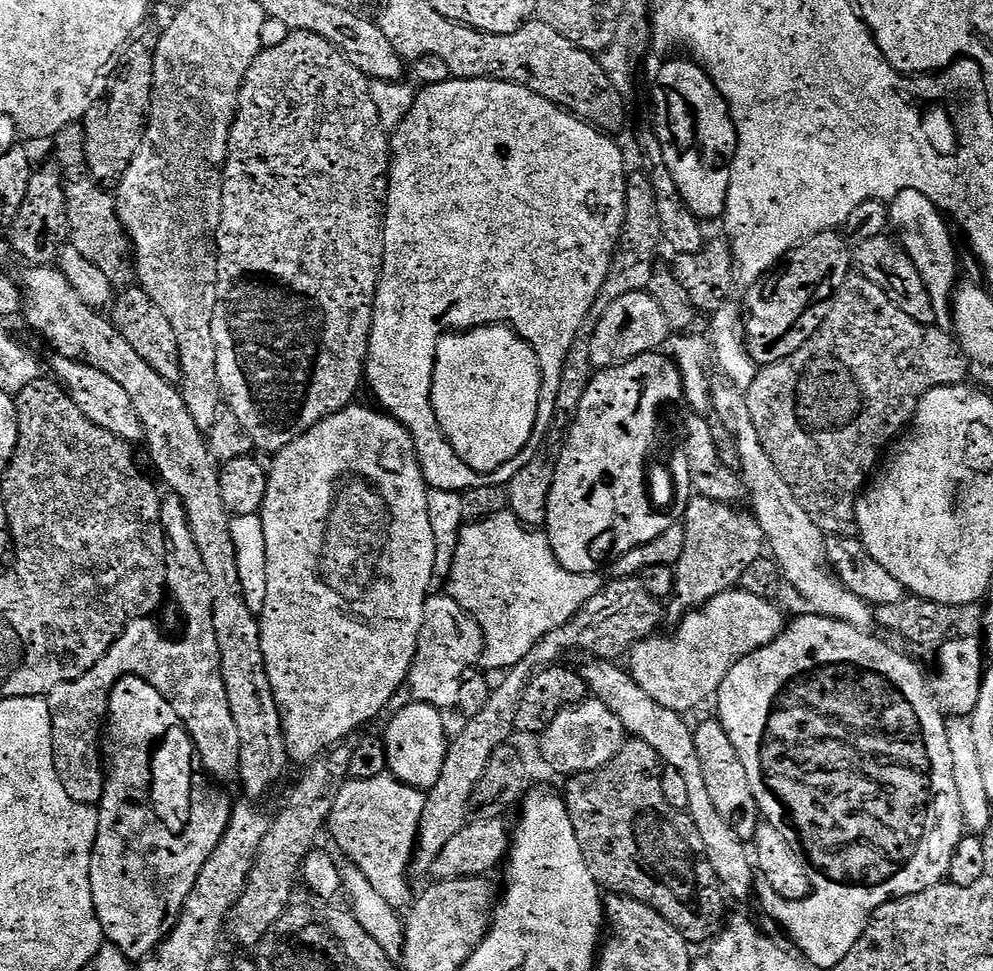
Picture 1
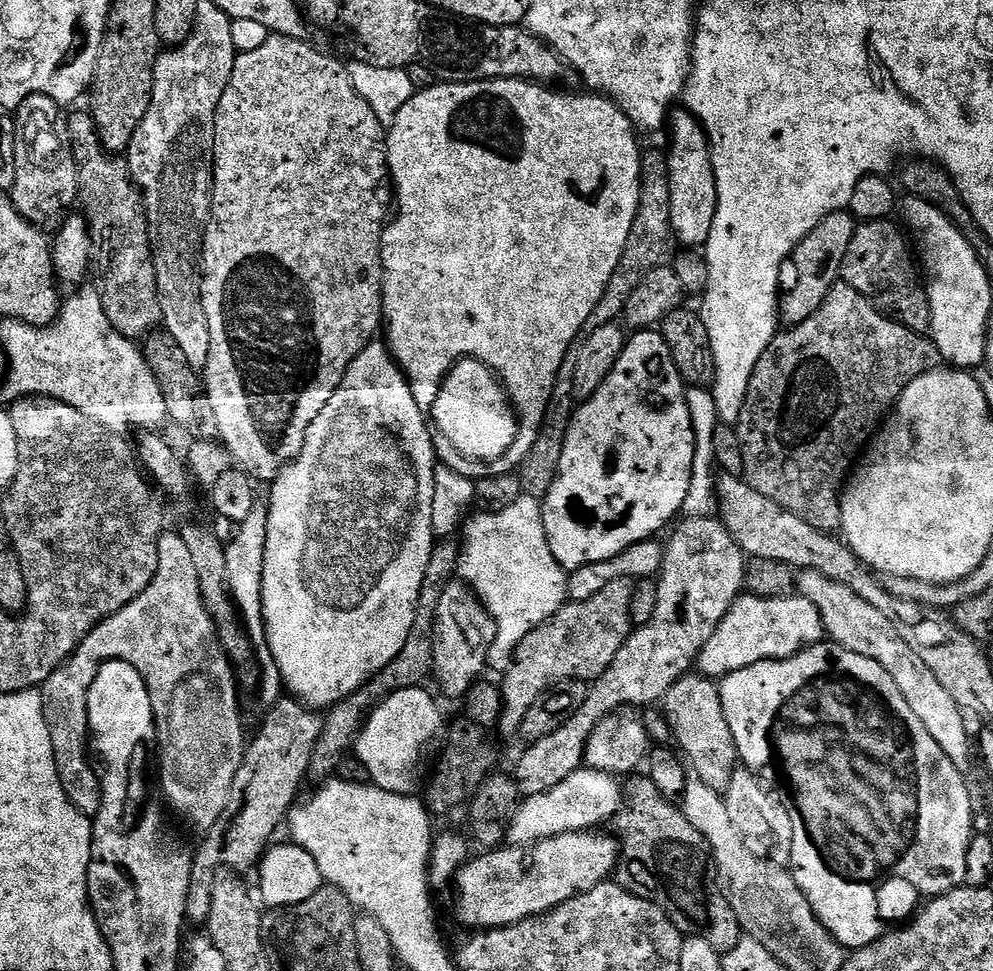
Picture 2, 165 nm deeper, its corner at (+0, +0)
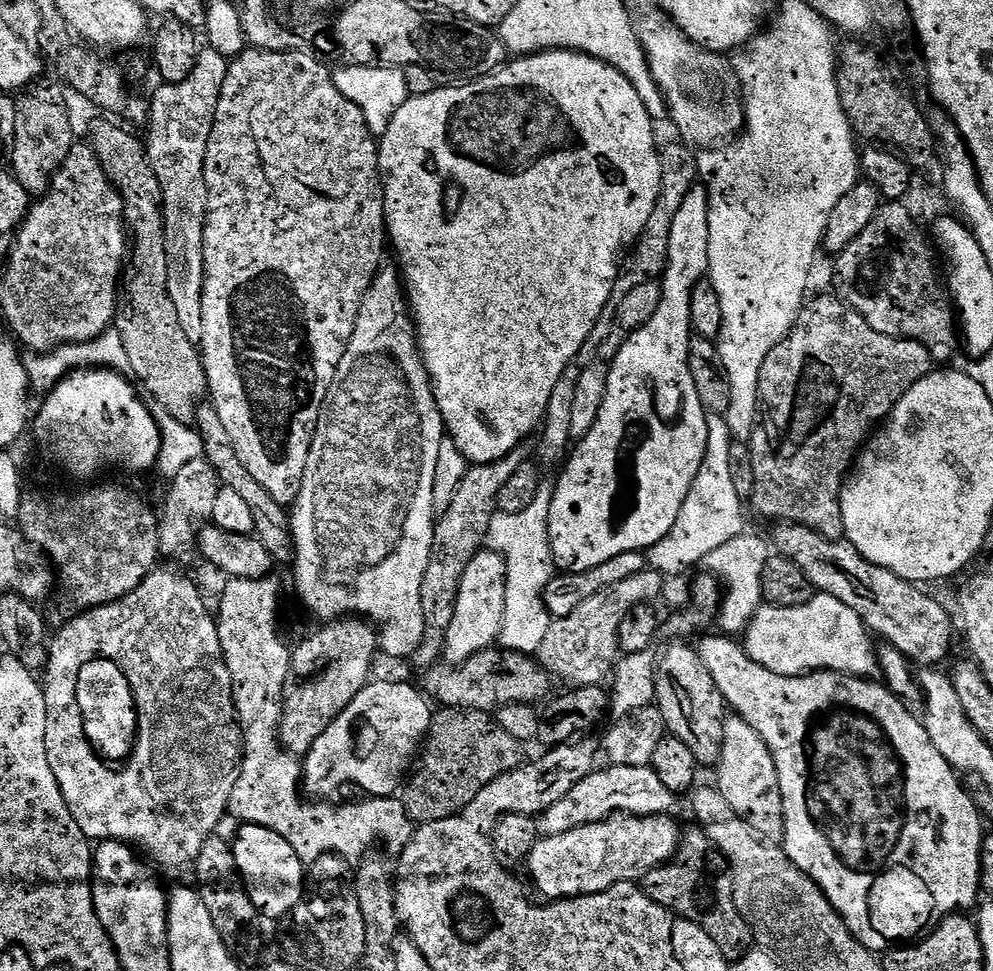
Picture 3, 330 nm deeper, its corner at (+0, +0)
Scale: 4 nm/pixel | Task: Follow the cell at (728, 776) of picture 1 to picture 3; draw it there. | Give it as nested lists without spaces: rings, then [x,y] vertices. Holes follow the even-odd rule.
[[[672,642],[665,650],[664,657],[661,660],[659,657],[658,667],[654,672],[656,678],[654,704],[662,714],[665,729],[686,744],[698,764],[715,766],[720,763],[722,754],[726,705],[710,670],[706,670],[706,662],[702,662],[699,651],[688,644],[691,643]]]

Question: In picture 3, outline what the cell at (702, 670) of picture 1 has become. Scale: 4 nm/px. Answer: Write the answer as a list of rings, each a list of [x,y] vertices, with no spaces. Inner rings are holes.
[[[823,594],[813,595],[812,599],[798,606],[789,608],[778,608],[772,604],[765,603],[756,613],[748,627],[742,632],[742,643],[744,653],[758,666],[766,666],[774,674],[783,676],[802,676],[805,672],[845,672],[848,676],[862,676],[872,678],[878,672],[878,652],[872,649],[873,637],[868,627],[846,606],[846,602],[838,602],[838,598]]]

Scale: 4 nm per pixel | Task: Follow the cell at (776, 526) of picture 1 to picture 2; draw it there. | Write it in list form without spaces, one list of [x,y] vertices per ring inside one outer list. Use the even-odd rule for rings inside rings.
[[[801,571],[798,576],[799,595],[805,596],[814,606],[818,606],[818,614],[824,623],[824,631],[827,639],[833,644],[841,644],[846,650],[854,650],[854,654],[866,654],[866,658],[874,658],[894,682],[898,682],[898,690],[902,690],[902,698],[914,710],[914,715],[921,720],[922,726],[926,726],[930,738],[942,746],[942,754],[950,758],[954,766],[961,770],[967,769],[968,759],[974,756],[974,748],[968,745],[968,724],[963,708],[950,698],[950,693],[943,688],[942,682],[934,678],[934,673],[914,650],[898,634],[898,630],[882,614],[880,610],[874,610],[868,602],[858,598],[854,590],[834,582],[817,572]]]

